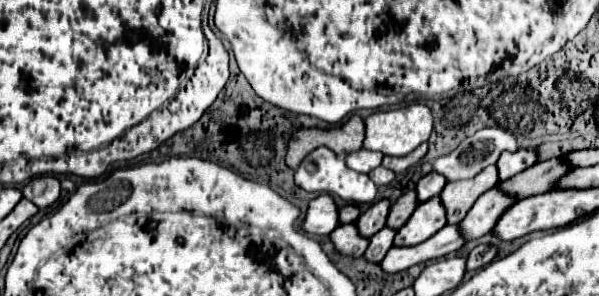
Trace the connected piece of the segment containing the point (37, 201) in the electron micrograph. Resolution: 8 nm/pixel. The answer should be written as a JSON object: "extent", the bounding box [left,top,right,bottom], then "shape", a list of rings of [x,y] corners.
{"extent":[21,176,61,208],"shape":[[[37,176],[29,184],[25,184],[21,188],[21,192],[37,208],[47,208],[59,198],[61,186],[59,186],[59,180],[55,176]]]}

